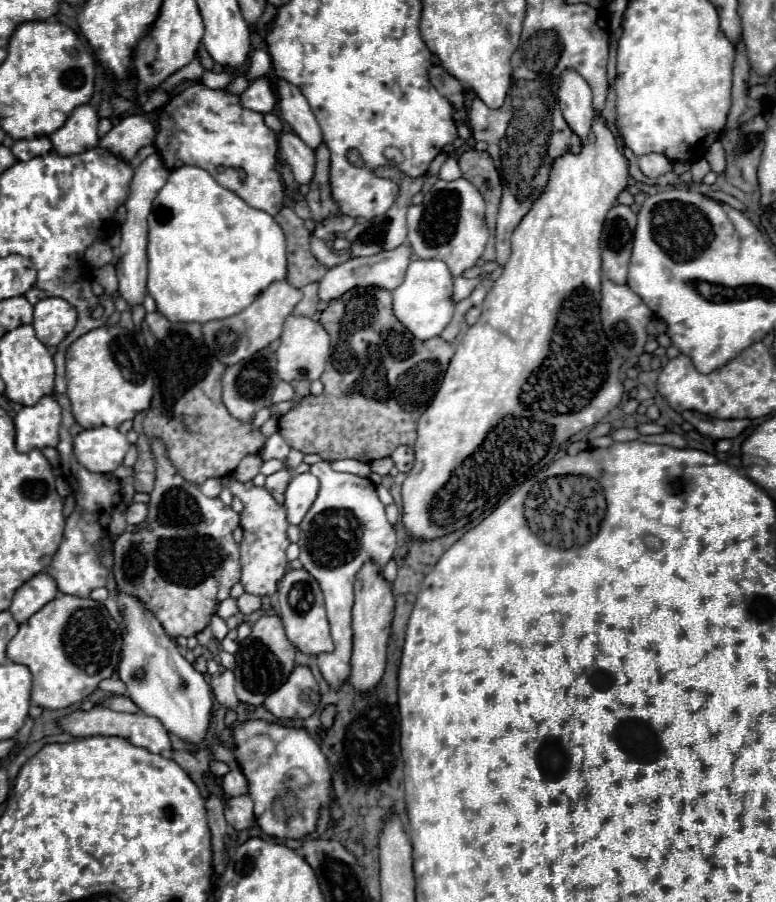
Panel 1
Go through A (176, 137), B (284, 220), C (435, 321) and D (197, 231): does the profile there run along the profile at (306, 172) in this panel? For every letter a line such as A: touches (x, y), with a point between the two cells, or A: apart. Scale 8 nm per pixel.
A: touches (278, 146)
B: apart
C: apart
D: apart

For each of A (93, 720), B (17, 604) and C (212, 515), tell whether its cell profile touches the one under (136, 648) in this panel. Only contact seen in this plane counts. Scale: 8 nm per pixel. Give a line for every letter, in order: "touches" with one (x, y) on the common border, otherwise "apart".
A: touches (157, 719)
B: apart
C: touches (149, 611)

